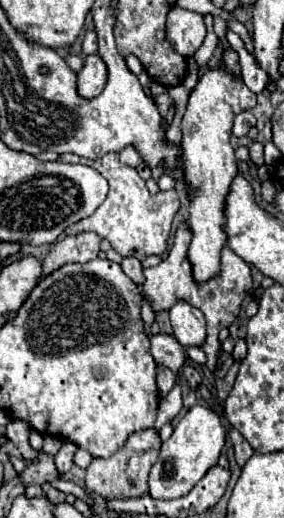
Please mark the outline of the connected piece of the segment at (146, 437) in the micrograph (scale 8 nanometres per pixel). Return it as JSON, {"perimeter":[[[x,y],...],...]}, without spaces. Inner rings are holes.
{"perimeter":[[[153,427],[131,433],[127,437],[125,445],[115,455],[111,455],[105,461],[99,461],[99,459],[91,461],[91,465],[87,467],[87,475],[85,475],[87,489],[91,493],[97,493],[97,495],[105,497],[105,499],[139,497],[139,495],[143,495],[147,491],[149,469],[157,461],[159,449],[161,449],[161,439],[159,439],[159,433]]]}

